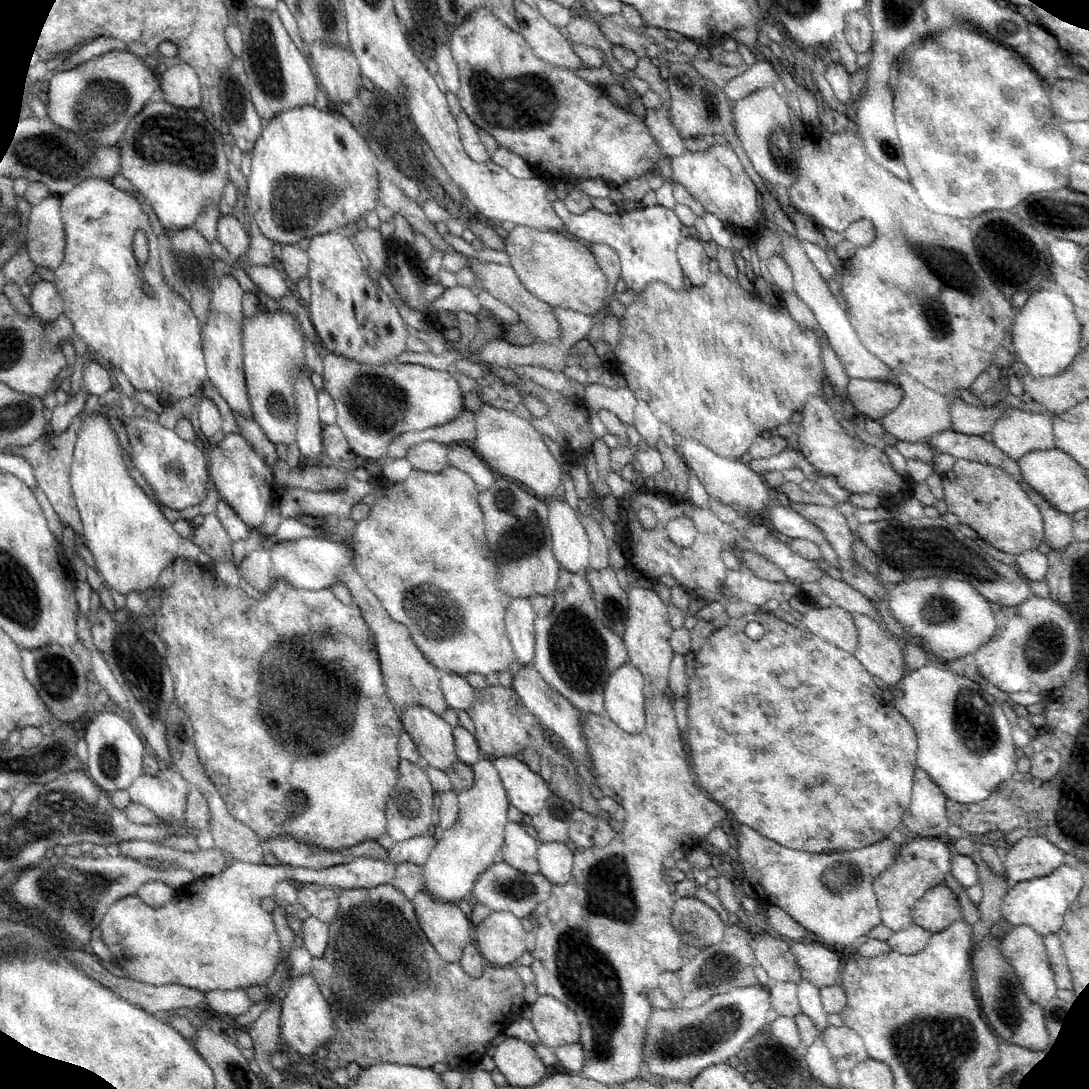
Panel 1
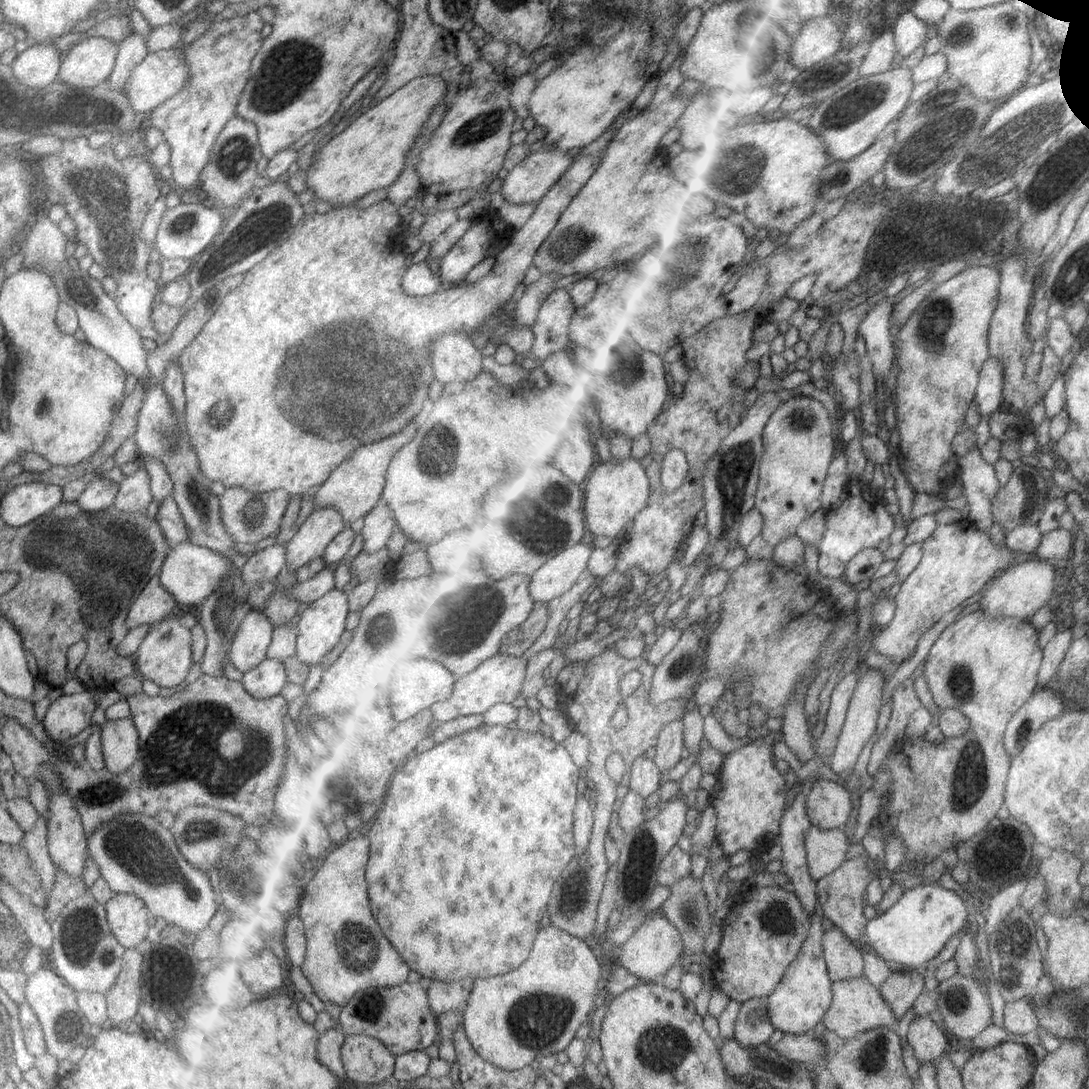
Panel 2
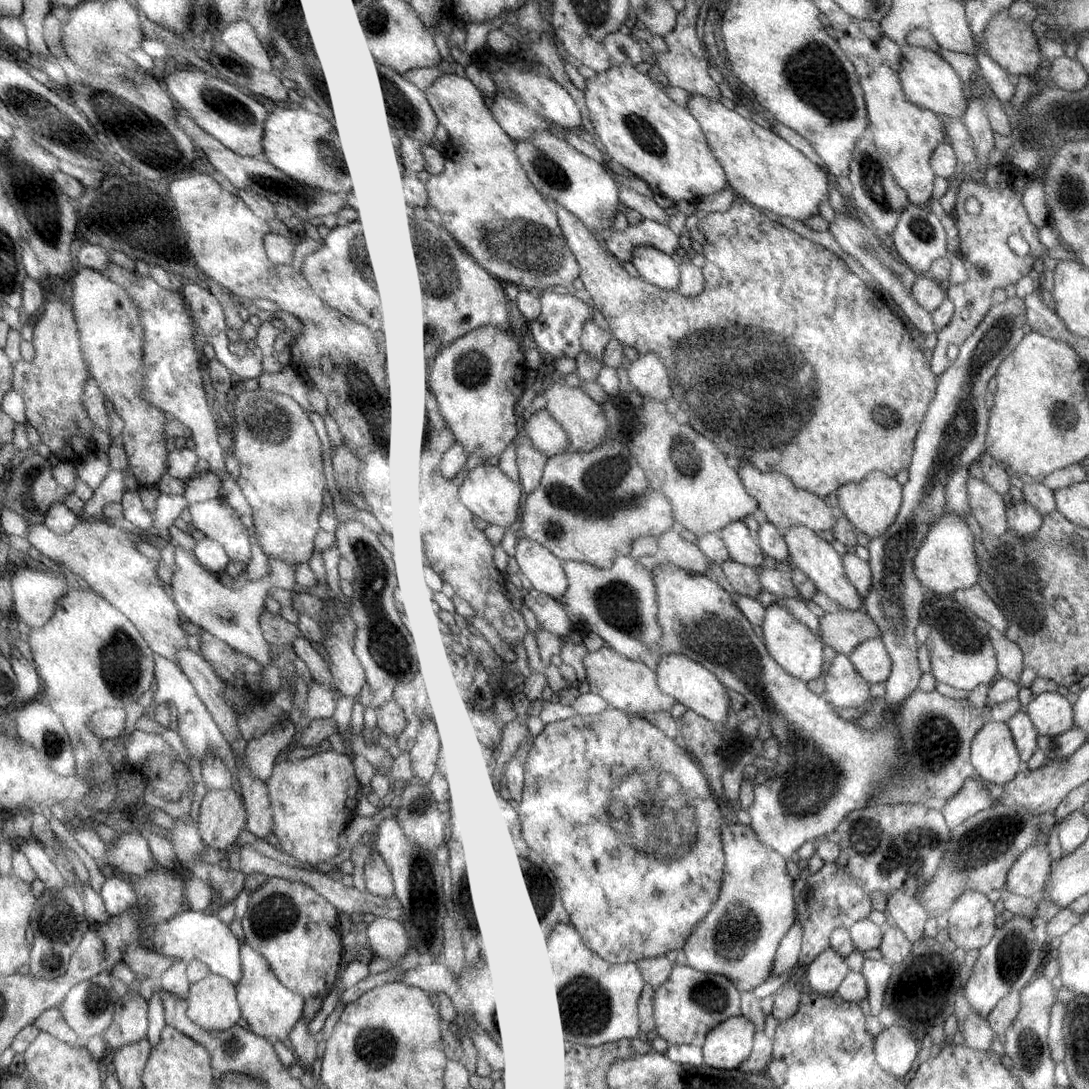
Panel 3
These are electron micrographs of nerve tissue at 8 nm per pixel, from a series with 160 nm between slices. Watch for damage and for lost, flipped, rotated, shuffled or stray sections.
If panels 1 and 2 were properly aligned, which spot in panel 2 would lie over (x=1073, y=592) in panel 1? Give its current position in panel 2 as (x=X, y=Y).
(x=707, y=1056)

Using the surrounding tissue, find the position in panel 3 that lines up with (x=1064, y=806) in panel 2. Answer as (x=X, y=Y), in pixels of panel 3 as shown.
(x=1, y=802)

